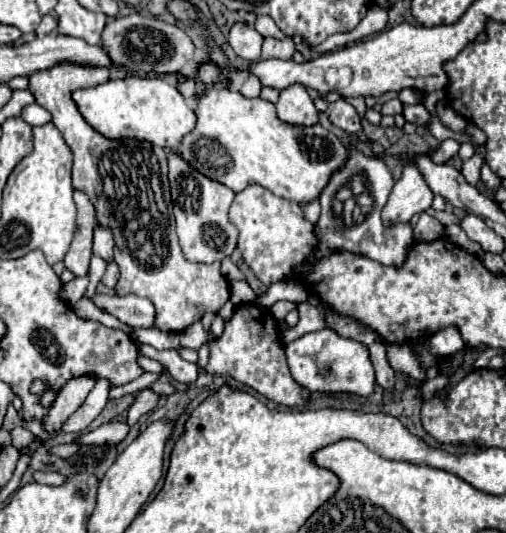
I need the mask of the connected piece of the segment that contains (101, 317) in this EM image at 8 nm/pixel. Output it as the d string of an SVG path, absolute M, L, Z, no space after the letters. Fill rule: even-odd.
M82 298L73 306L73 310L81 318L100 322L106 327L122 330L126 334L131 332L131 328L128 325L98 309L90 299Z

